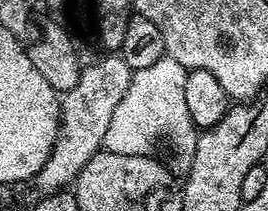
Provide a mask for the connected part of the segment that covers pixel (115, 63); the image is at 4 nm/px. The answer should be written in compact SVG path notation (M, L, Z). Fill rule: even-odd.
M107 54L104 56L107 56L104 60L95 60L88 68L86 65L78 73L73 90L62 93L61 111L59 114L59 136L55 140L55 151L51 153L50 158L45 162L45 166L41 166L39 175L33 181L34 187L40 188L38 190L40 193L62 192L68 186L74 185L77 174L85 166L85 162L89 162L89 158L93 158L96 152L103 147L105 130L108 129L113 110L117 109L117 104L121 102L121 98L125 97L133 73L132 68L118 54Z

